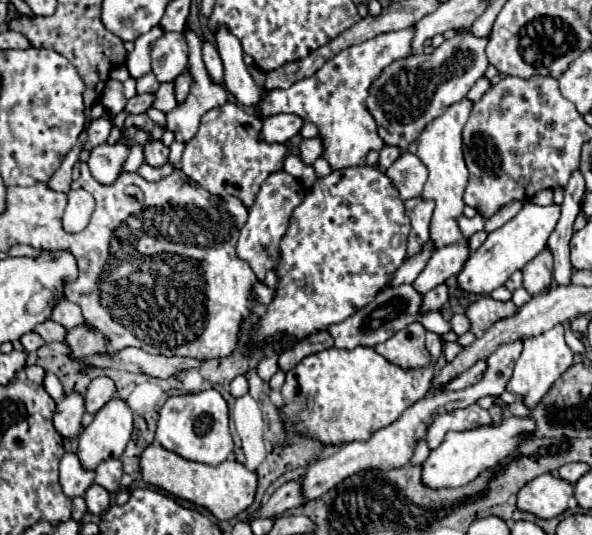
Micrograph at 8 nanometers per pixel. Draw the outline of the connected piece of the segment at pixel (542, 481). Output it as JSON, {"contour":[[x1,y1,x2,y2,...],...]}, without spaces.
{"contour":[[541,474,519,490,517,508,539,518,555,518,569,508,573,488,573,484,557,474]]}

